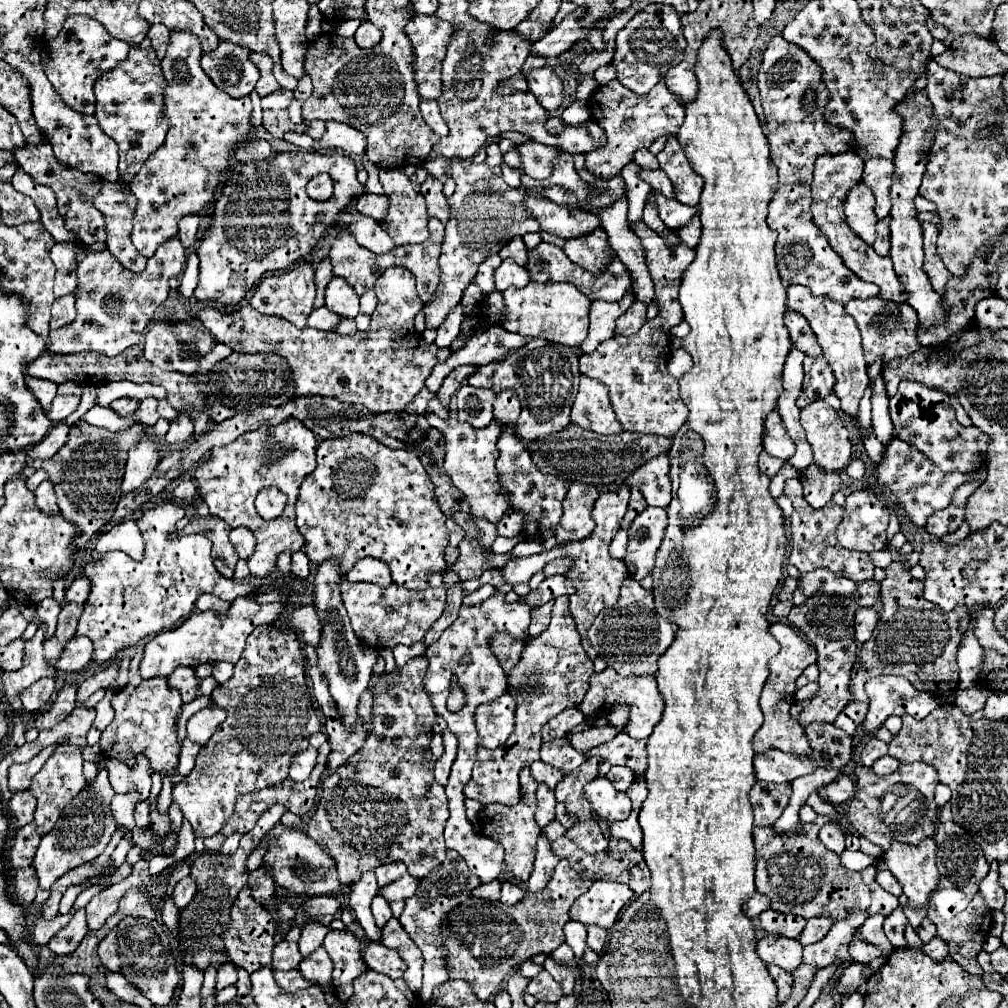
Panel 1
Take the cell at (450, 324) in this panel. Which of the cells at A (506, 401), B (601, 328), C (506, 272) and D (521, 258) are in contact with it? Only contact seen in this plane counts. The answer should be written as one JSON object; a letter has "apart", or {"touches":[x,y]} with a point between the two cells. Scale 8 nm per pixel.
{"A":"apart","B":"apart","C":"apart","D":"apart"}

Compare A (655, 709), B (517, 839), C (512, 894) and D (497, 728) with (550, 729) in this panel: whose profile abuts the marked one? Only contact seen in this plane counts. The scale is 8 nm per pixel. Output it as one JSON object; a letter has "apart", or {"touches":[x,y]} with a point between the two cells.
{"A":{"touches":[581,712]},"B":"apart","C":"apart","D":"apart"}

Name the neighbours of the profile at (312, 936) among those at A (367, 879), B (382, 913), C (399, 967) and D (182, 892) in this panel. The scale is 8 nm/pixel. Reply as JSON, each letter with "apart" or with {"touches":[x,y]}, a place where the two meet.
{"A":"apart","B":"apart","C":"apart","D":"apart"}

